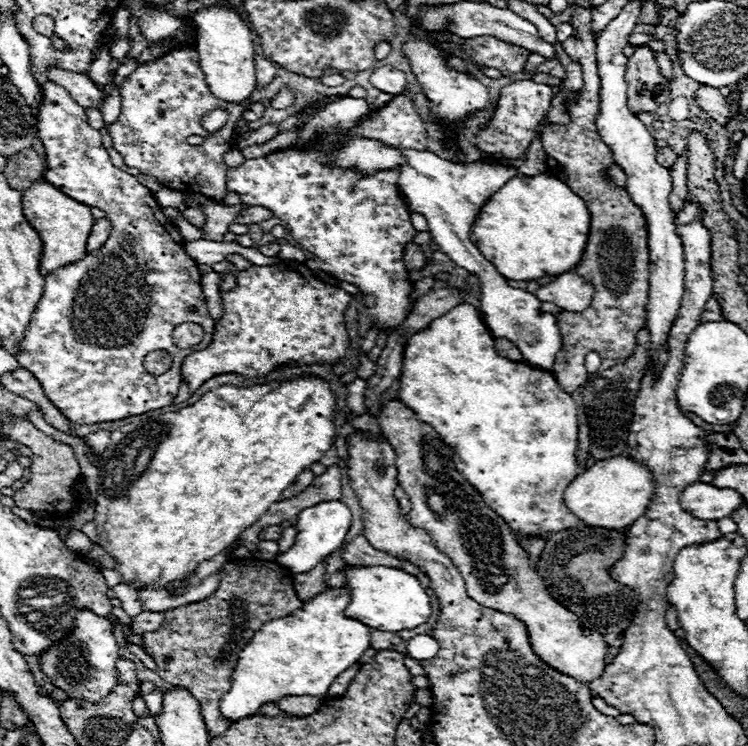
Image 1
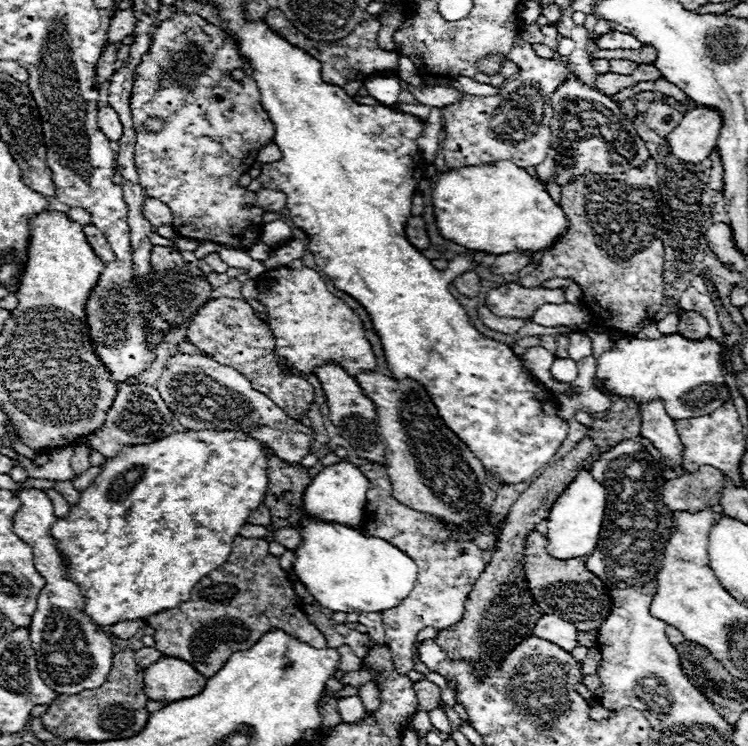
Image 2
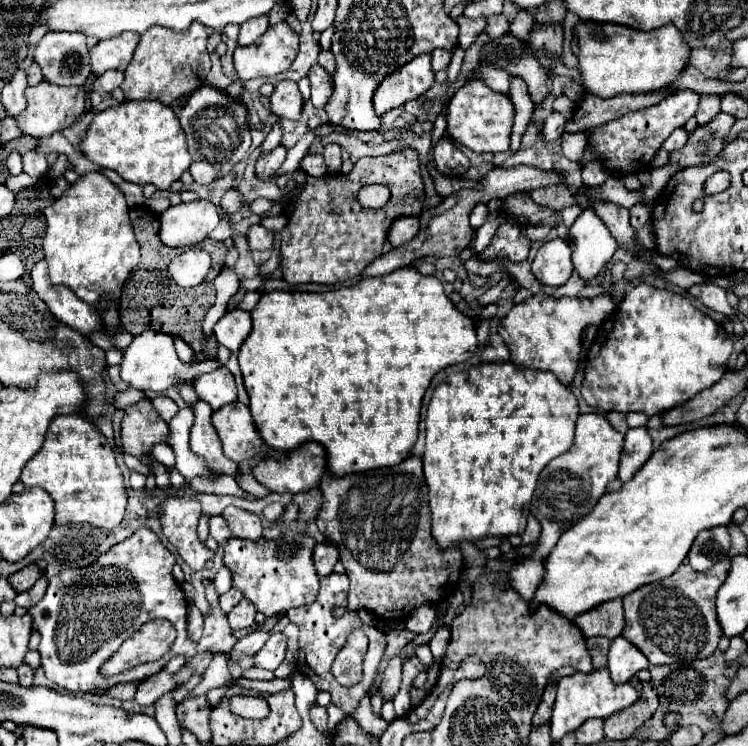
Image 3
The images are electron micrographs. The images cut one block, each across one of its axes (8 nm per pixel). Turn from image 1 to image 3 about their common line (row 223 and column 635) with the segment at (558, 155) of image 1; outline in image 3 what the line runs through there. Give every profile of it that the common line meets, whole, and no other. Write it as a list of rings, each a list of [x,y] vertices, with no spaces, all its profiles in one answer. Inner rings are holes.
[[[730,558],[718,562],[706,572],[692,570],[690,564],[682,564],[664,582],[654,582],[624,596],[626,626],[622,636],[630,640],[650,664],[692,662],[708,658],[722,636],[720,622],[716,618],[716,594],[728,574]]]

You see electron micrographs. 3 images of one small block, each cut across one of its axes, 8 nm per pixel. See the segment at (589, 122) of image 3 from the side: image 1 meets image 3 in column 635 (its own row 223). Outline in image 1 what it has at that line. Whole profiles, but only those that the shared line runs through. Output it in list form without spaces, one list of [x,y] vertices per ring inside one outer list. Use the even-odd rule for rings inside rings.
[[[98,218],[96,222],[94,222],[94,226],[92,226],[92,232],[90,232],[90,236],[88,236],[88,244],[86,244],[86,250],[88,252],[92,252],[92,250],[98,250],[106,240],[108,240],[108,236],[110,236],[110,220],[106,220],[106,218]]]

